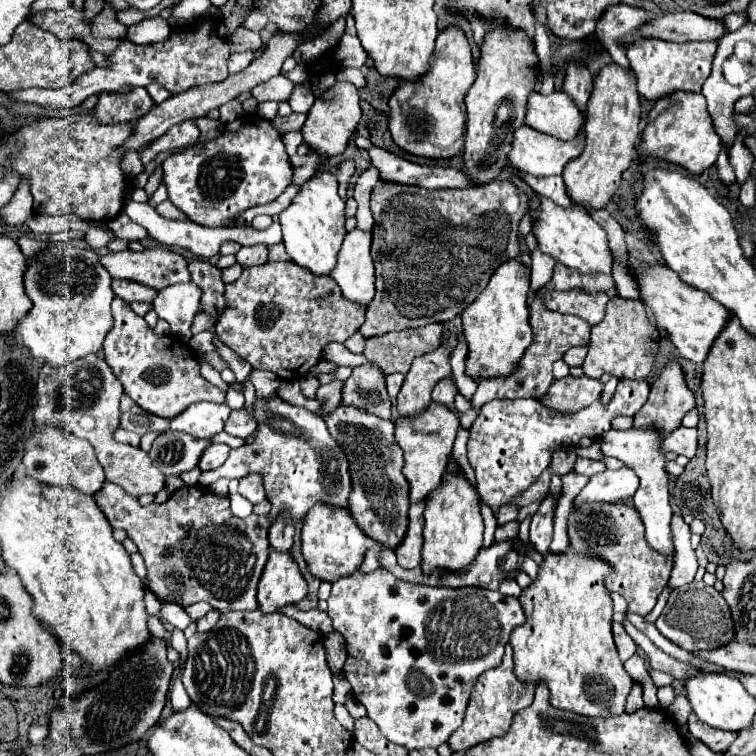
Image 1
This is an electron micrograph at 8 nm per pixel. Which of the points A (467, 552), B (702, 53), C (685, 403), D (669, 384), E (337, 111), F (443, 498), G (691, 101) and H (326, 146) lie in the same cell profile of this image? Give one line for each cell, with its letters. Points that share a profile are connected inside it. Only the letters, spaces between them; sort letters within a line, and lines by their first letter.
A F
B
C D
E H
G

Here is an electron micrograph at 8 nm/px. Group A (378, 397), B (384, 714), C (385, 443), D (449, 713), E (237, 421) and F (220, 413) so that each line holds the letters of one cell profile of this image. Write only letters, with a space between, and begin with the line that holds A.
A
B D
C
E
F

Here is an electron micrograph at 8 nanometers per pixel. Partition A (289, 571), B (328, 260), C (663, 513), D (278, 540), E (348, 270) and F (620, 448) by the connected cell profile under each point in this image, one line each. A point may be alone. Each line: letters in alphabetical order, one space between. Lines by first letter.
A
B
C F
D
E

